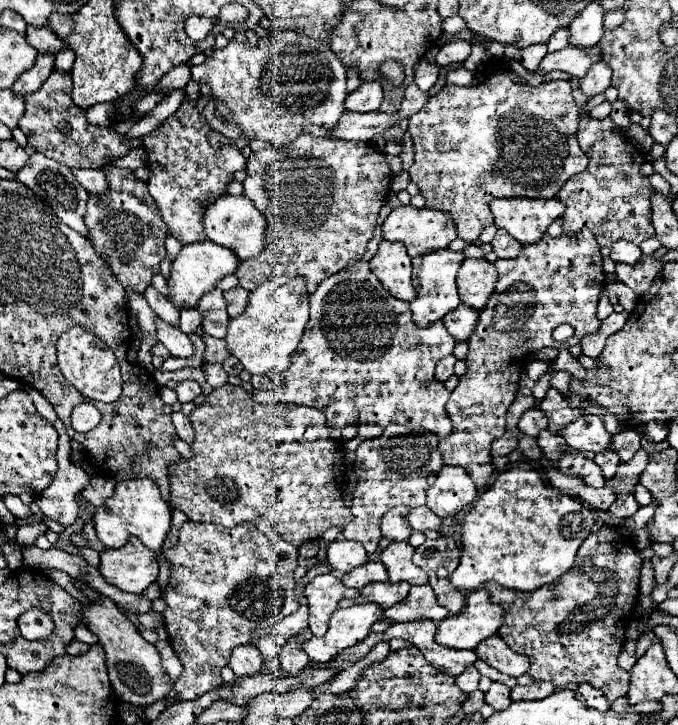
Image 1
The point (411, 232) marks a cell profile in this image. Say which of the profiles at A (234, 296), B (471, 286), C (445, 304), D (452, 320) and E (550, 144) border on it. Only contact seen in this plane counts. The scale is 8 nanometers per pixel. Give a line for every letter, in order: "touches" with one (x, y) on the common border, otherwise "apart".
A: apart
B: apart
C: touches (429, 251)
D: apart
E: touches (450, 216)

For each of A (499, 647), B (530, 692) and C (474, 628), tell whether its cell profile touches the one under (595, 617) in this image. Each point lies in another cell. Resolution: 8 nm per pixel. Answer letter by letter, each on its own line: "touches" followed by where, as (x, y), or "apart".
A: touches (515, 651)
B: touches (547, 681)
C: touches (497, 605)

